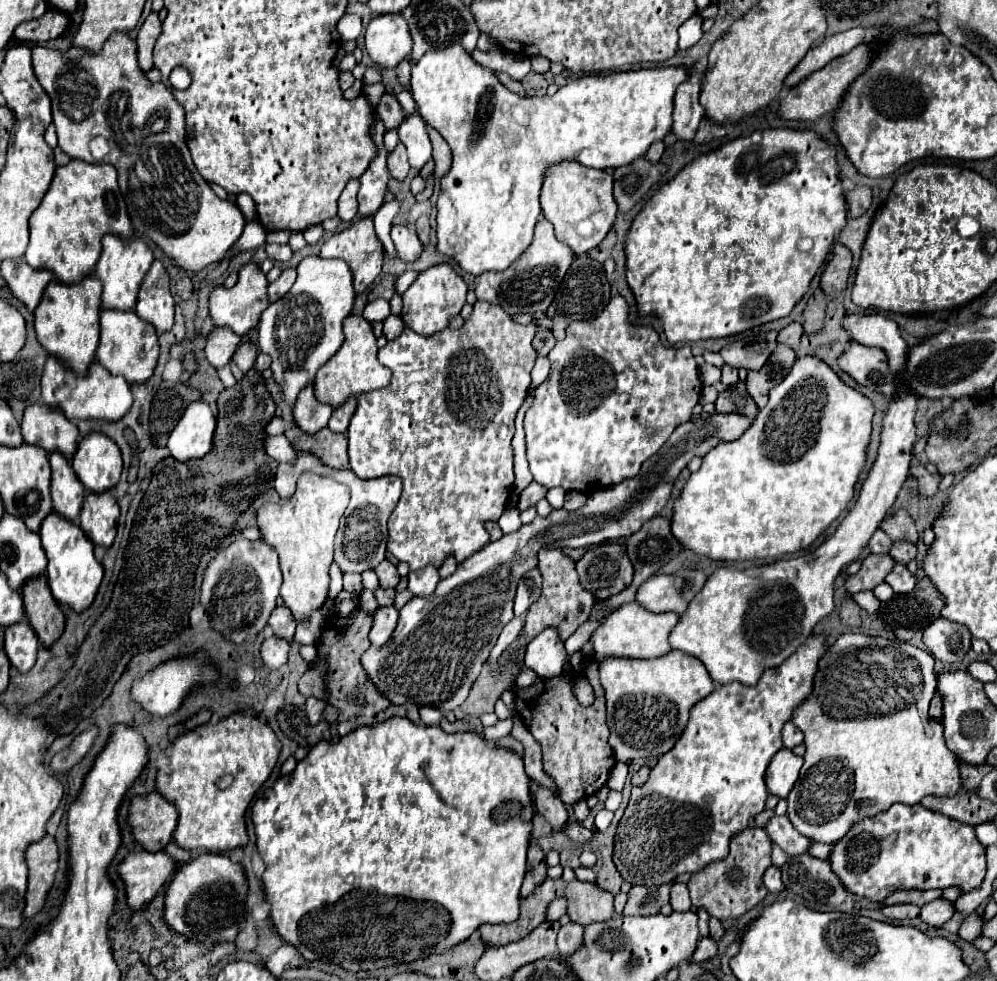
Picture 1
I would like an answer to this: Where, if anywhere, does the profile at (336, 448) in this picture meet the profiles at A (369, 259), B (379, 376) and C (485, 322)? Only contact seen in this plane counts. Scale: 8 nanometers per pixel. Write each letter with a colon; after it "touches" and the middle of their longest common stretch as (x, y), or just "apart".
A: apart
B: apart
C: touches (347, 451)

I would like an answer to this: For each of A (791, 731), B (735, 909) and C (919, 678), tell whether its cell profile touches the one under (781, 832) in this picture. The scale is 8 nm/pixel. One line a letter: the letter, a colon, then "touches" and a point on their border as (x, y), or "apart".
A: apart
B: touches (768, 836)
C: touches (797, 829)

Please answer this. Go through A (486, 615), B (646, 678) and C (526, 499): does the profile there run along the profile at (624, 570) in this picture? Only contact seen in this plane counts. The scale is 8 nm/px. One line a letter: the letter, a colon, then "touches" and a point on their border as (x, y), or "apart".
A: touches (599, 544)
B: apart
C: apart

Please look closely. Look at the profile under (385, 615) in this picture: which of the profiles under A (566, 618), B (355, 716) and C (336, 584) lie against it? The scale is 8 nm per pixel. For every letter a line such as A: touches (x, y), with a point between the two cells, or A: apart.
A: apart
B: touches (370, 630)
C: apart

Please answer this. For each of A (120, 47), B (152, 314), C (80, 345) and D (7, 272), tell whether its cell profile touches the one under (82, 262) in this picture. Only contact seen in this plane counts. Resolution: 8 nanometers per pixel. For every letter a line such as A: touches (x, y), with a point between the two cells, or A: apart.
A: touches (121, 194)
B: apart
C: touches (72, 283)
D: touches (39, 268)

